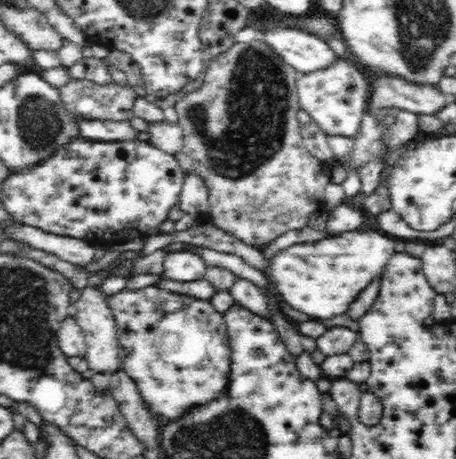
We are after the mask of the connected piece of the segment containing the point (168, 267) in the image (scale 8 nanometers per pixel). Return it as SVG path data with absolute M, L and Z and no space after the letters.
M167 251L163 258L163 276L176 281L203 279L207 265L204 259L191 251Z

